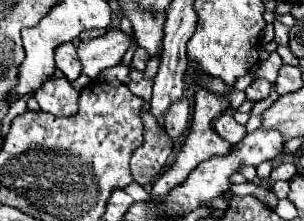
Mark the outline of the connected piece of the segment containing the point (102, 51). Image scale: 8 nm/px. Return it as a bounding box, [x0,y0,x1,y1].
[77,29,135,79]

